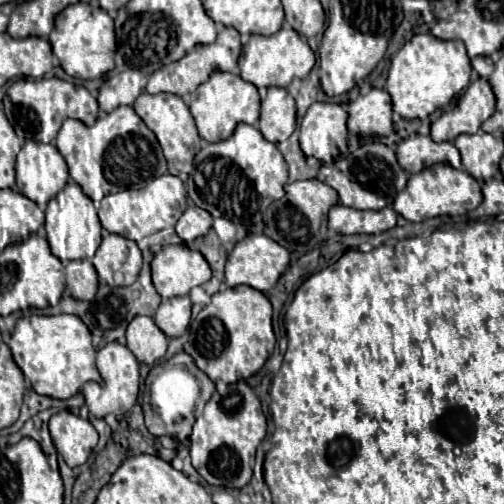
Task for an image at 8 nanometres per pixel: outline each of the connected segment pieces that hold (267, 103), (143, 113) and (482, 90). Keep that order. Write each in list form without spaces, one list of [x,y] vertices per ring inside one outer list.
[[[268,88],[268,96],[262,100],[258,130],[272,144],[288,140],[296,130],[296,104],[284,88]]]
[[[142,92],[134,102],[134,110],[144,120],[144,124],[156,134],[156,138],[164,150],[164,156],[168,160],[168,172],[174,176],[178,176],[182,172],[190,172],[194,166],[194,156],[200,150],[200,136],[198,136],[192,114],[190,114],[188,106],[184,104],[184,100],[174,94],[152,96],[148,92]]]
[[[478,78],[460,96],[458,104],[452,110],[444,112],[432,124],[430,136],[432,140],[448,142],[460,134],[476,134],[482,122],[494,114],[494,108],[496,108],[496,96],[492,92],[490,82],[486,78]]]

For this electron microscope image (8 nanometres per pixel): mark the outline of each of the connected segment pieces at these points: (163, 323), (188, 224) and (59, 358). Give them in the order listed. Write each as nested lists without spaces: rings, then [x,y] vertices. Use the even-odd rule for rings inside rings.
[[[188,296],[170,298],[160,304],[158,312],[154,314],[154,320],[168,338],[176,338],[182,336],[190,324],[190,308],[192,302]]]
[[[190,206],[180,216],[180,220],[176,224],[176,234],[184,242],[190,242],[190,240],[196,240],[200,236],[206,236],[210,228],[212,228],[212,216],[198,206]]]
[[[60,314],[60,316],[20,318],[16,322],[16,330],[8,346],[14,362],[24,372],[24,378],[42,396],[66,400],[72,398],[86,382],[102,380],[94,364],[96,348],[92,346],[90,330],[86,328],[86,324],[82,324],[78,316]]]

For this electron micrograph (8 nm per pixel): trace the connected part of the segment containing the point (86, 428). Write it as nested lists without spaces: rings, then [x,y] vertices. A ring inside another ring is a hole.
[[[68,410],[54,414],[48,426],[58,454],[70,468],[82,466],[98,444],[98,432],[94,430],[94,426]]]

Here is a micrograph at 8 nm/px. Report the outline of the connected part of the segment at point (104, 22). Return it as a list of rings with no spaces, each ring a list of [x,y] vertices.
[[[78,2],[64,8],[56,16],[56,28],[48,36],[52,44],[52,52],[58,56],[60,66],[72,78],[94,80],[114,70],[114,54],[116,54],[116,36],[114,36],[114,20],[96,6]]]

